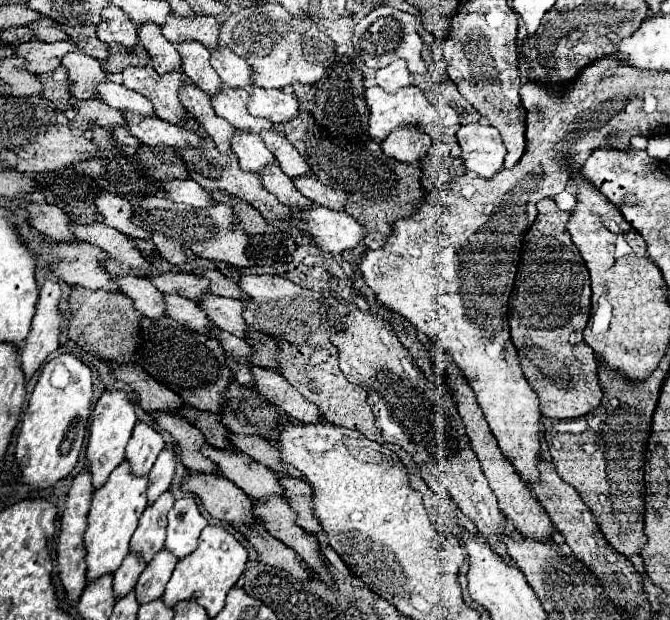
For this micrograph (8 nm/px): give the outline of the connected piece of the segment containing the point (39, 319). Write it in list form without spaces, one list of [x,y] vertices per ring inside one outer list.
[[[46,280],[40,292],[40,300],[36,306],[36,316],[32,320],[30,336],[24,342],[24,350],[20,352],[22,372],[26,380],[46,362],[46,358],[58,350],[58,334],[64,326],[64,318],[58,310],[60,302],[60,286],[54,280]]]

